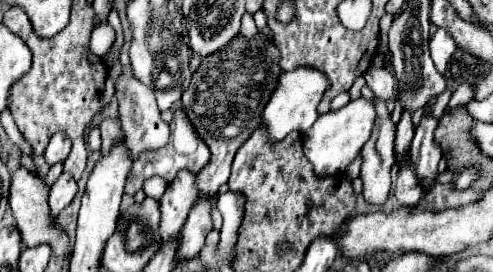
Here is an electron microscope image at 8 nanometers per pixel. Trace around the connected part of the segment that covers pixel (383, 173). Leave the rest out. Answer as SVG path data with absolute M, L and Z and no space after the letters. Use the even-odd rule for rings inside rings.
M377 103L377 117L371 139L361 149L361 179L363 179L363 197L367 203L383 203L391 189L391 165L395 161L393 141L395 141L395 123L383 103Z

